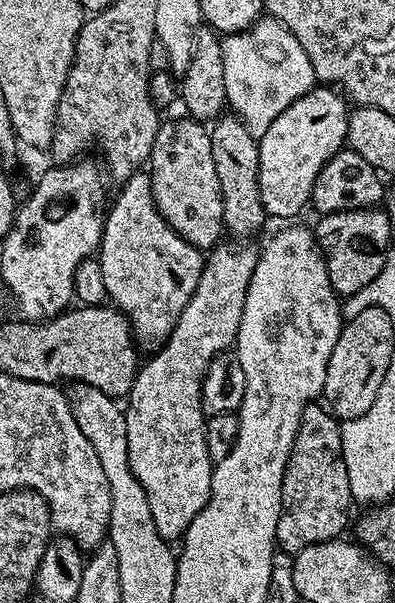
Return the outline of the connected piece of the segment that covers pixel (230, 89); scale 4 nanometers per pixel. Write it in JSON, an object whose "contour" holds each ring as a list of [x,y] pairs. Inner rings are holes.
{"contour":[[[262,16],[247,30],[226,34],[221,38],[223,48],[223,84],[228,109],[256,139],[271,128],[279,112],[287,112],[295,100],[314,89],[315,79],[311,60],[303,52],[303,44],[277,18]]]}

